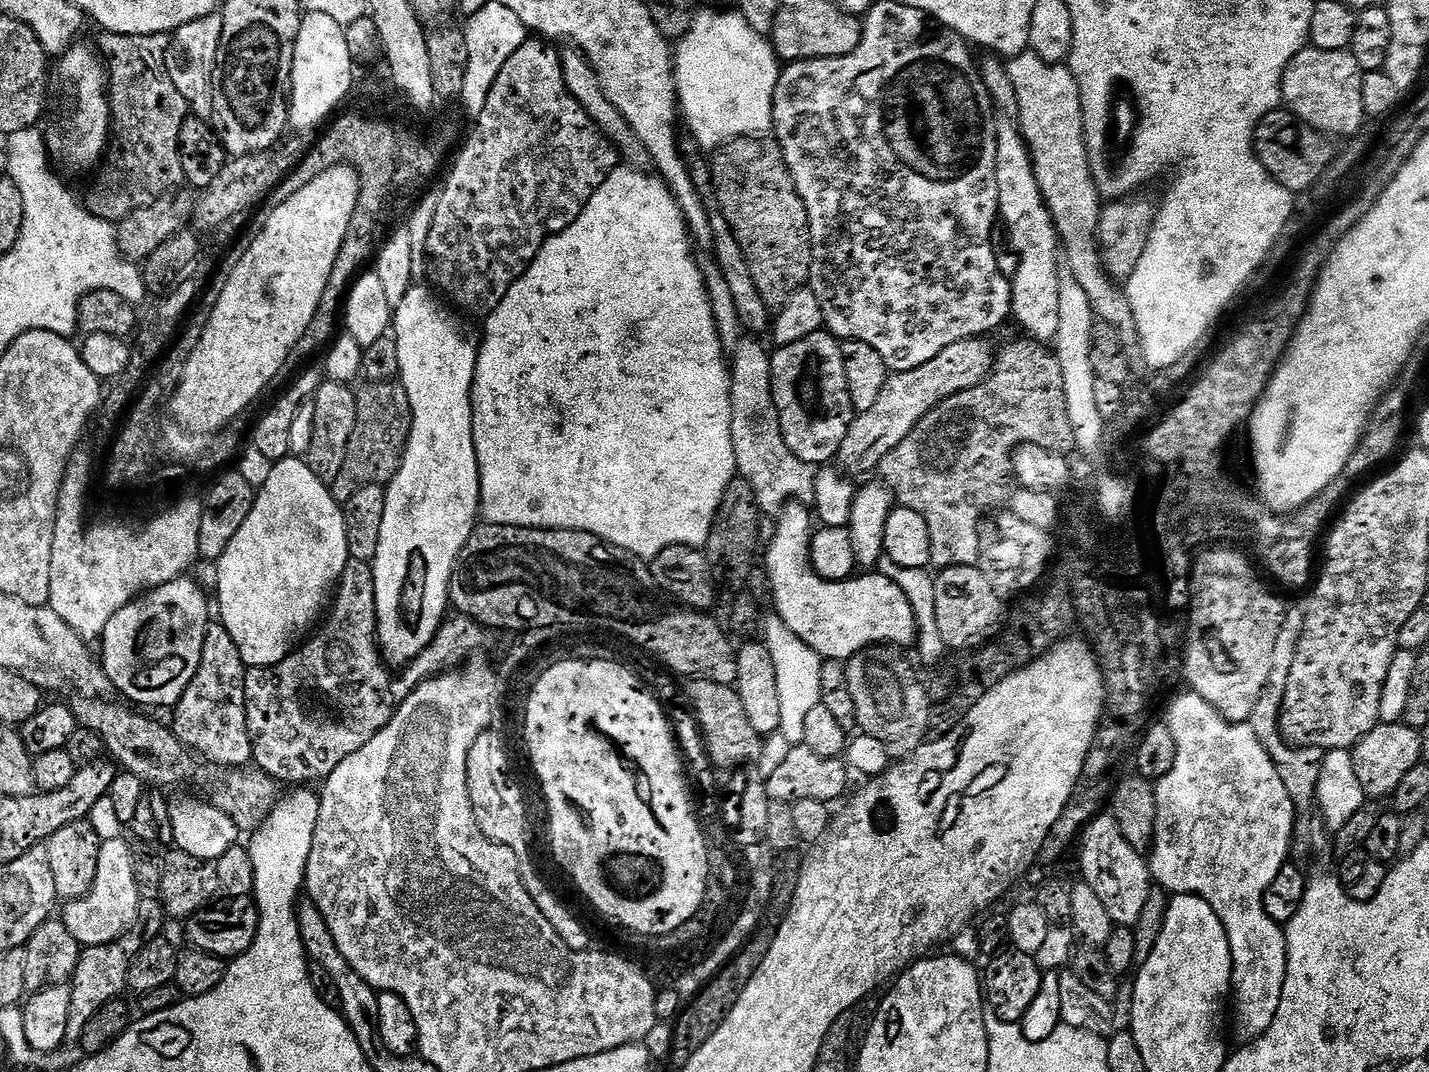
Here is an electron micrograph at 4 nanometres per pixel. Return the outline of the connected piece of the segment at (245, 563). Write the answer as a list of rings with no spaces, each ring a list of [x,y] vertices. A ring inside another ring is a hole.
[[[307,459],[275,461],[270,478],[256,493],[250,518],[242,522],[242,530],[234,534],[234,542],[226,546],[226,554],[222,554],[215,565],[216,596],[220,599],[218,620],[226,626],[230,638],[234,638],[234,646],[238,646],[244,665],[269,668],[296,651],[301,641],[313,631],[312,623],[321,619],[320,611],[324,603],[325,608],[329,603],[349,559],[344,509],[332,496],[331,487],[320,480]]]

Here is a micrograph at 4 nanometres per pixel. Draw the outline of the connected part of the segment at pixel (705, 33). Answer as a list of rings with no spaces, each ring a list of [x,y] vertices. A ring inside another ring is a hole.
[[[699,11],[686,35],[677,43],[673,61],[678,108],[697,142],[704,148],[715,150],[736,138],[767,135],[772,129],[773,92],[777,89],[781,71],[779,57],[771,43],[753,30],[739,12]],[[732,90],[743,94],[740,98],[745,97],[748,104],[742,106],[744,100],[736,100],[732,106]]]

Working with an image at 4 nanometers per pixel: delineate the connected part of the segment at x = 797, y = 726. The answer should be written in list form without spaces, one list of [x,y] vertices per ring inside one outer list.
[[[775,614],[763,619],[764,643],[774,659],[775,678],[778,680],[778,696],[781,703],[781,723],[779,735],[790,746],[804,743],[804,723],[812,709],[821,703],[821,682],[823,657],[804,642]]]

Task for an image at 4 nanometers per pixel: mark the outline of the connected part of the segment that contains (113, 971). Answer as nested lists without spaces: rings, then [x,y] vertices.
[[[125,934],[112,944],[84,948],[80,953],[78,966],[71,981],[72,989],[70,1023],[67,1027],[67,1041],[77,1043],[84,1033],[90,1018],[114,999],[119,999],[128,988],[129,968],[140,953],[142,940],[133,934]]]

